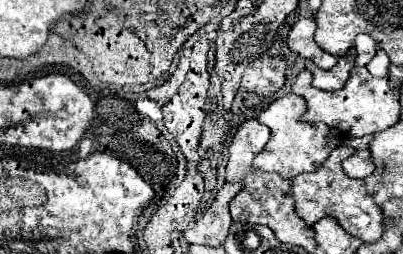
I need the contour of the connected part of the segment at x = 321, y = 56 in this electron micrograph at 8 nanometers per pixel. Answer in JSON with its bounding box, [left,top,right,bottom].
[287,19,337,69]

